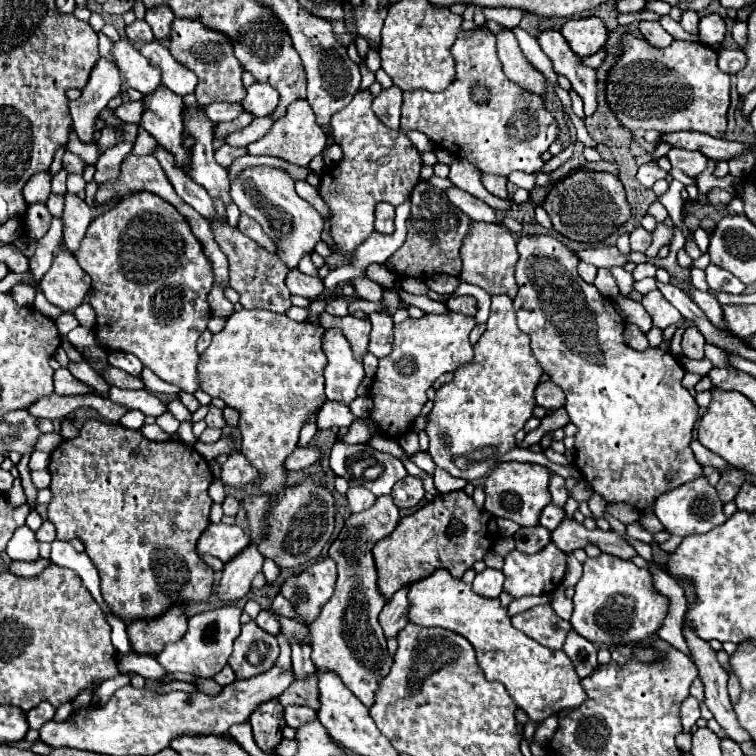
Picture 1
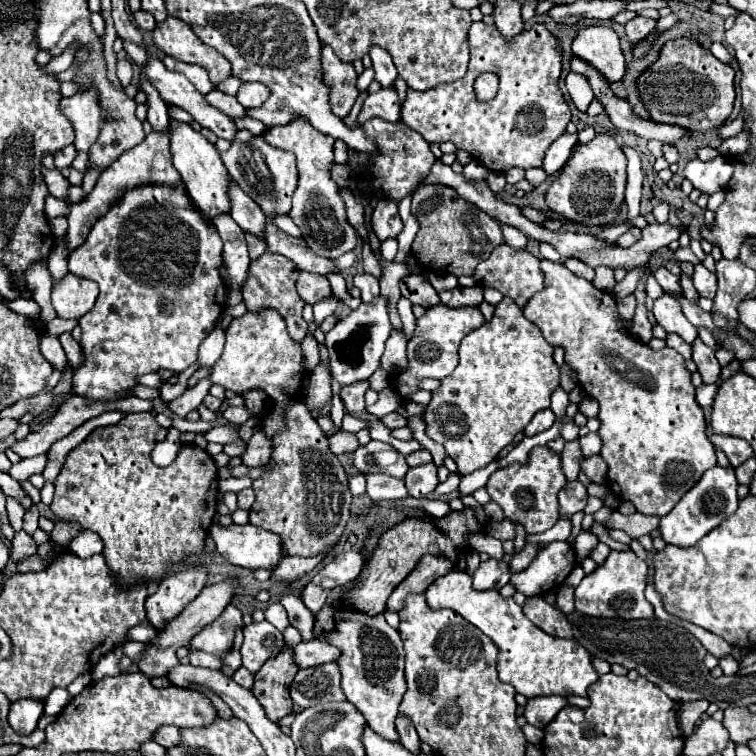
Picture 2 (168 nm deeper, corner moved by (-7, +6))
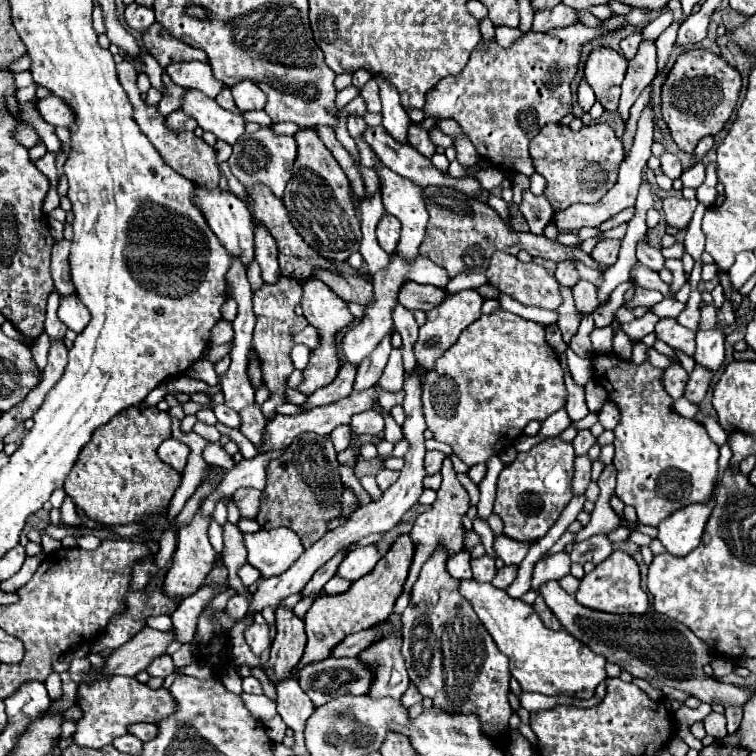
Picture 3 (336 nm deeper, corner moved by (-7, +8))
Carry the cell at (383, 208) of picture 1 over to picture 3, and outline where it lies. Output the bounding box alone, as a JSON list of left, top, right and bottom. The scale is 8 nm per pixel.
[377,214,399,254]

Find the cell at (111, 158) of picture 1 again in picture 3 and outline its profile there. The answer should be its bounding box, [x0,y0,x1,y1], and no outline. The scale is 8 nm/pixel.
[159,72,183,116]

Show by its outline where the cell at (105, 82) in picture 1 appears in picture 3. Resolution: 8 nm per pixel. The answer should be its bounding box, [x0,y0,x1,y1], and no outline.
[37,94,71,126]

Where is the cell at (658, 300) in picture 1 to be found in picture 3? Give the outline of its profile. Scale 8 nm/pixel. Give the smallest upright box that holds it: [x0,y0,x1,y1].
[655,318,695,356]

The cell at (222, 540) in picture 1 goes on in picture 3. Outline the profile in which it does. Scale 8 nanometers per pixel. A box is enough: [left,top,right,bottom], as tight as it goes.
[245,528,305,578]

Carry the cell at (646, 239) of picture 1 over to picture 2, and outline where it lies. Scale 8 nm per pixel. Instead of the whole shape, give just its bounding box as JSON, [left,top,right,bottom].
[617,228,641,248]

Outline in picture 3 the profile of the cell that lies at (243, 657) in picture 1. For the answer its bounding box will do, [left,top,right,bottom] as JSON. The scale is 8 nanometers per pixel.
[245,622,269,656]

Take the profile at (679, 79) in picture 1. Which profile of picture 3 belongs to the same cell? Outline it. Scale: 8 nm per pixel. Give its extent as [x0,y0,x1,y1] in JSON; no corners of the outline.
[663,50,741,154]

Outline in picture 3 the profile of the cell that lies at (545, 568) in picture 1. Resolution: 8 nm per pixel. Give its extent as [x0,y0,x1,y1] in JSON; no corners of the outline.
[531,552,571,590]

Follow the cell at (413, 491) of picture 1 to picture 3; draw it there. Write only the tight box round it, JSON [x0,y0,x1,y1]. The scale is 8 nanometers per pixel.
[425,450,445,474]

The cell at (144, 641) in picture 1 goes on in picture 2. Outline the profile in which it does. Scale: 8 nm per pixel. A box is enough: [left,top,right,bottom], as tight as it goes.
[145,568,207,632]

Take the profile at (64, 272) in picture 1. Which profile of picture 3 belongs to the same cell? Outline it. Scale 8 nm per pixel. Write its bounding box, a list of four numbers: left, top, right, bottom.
[57,296,89,332]

